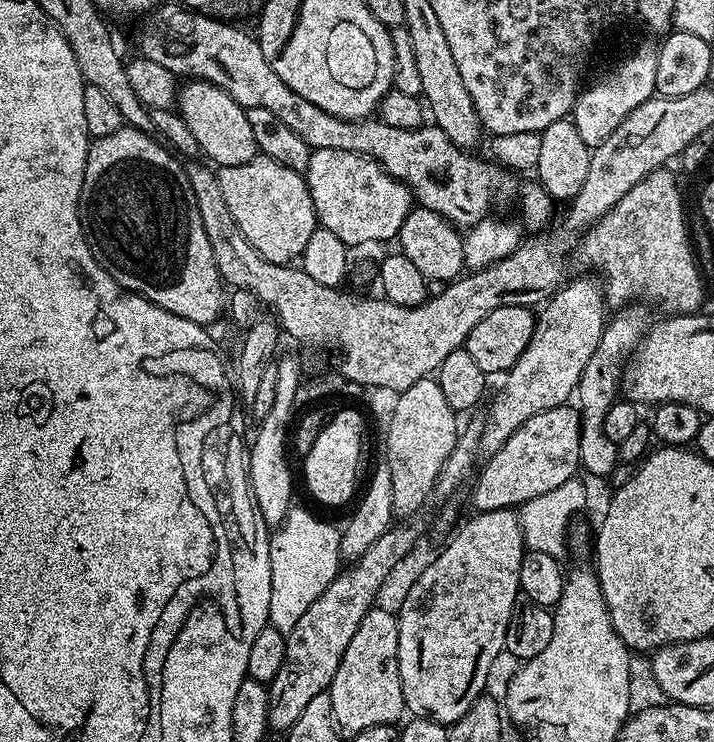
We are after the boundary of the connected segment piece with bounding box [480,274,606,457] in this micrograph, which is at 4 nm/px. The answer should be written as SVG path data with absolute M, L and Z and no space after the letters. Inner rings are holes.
M584 275L588 276L569 279L539 309L530 346L522 350L522 358L518 358L518 362L514 362L512 369L503 377L504 385L493 398L488 416L483 417L480 450L485 457L502 450L502 446L506 446L506 438L510 438L518 426L534 418L534 414L554 410L559 404L569 403L573 399L582 370L586 370L586 362L590 362L594 350L598 350L606 323L601 281L595 275Z

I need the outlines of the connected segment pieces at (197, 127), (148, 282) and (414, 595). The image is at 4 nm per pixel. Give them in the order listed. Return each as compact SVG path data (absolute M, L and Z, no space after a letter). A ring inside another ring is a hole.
M189 79L185 84L188 85L185 88L183 85L178 92L178 111L186 126L190 126L194 138L198 138L201 153L205 157L208 155L207 159L220 168L242 166L242 162L253 160L258 155L258 149L245 108L234 102L226 90L205 80Z
M125 126L89 143L80 195L80 221L94 258L123 288L195 324L212 326L220 312L222 316L226 285L220 278L210 238L206 238L202 217L198 215L194 190L190 190L183 163L155 135Z
M503 508L493 512L476 512L464 525L462 524L455 529L454 535L451 537L453 540L421 570L420 577L409 586L404 601L401 602L400 608L398 607L398 674L402 682L404 707L409 713L412 712L411 715L415 719L429 720L445 726L458 722L458 718L462 718L462 714L466 714L466 710L470 710L470 706L474 706L476 699L485 695L487 688L484 687L488 684L488 675L491 674L496 659L504 652L506 626L510 626L510 614L514 610L514 602L517 596L521 595L518 570L522 570L522 558L526 551L520 518L513 509Z

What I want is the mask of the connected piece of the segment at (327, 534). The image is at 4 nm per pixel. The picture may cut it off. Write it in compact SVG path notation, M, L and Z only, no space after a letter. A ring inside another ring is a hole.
M294 506L284 515L284 520L275 529L272 540L267 541L268 553L270 554L270 614L268 623L279 632L288 633L294 630L294 625L306 614L306 609L314 603L314 598L334 582L334 578L342 570L342 557L340 554L339 527L335 528L328 520L315 516L312 512L300 506Z

